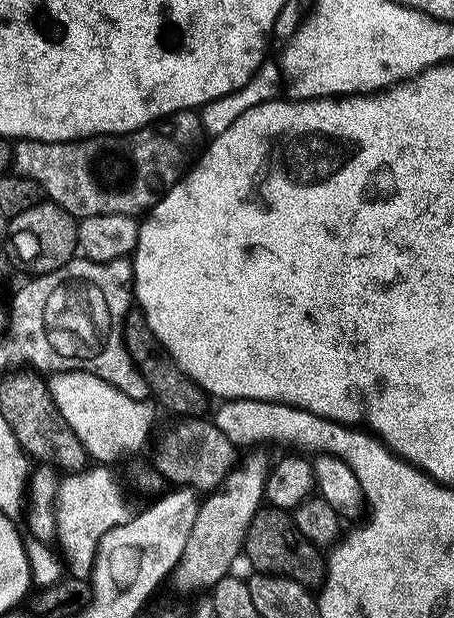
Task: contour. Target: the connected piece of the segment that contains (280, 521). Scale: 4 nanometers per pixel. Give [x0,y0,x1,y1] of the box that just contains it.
[244,507,327,591]

